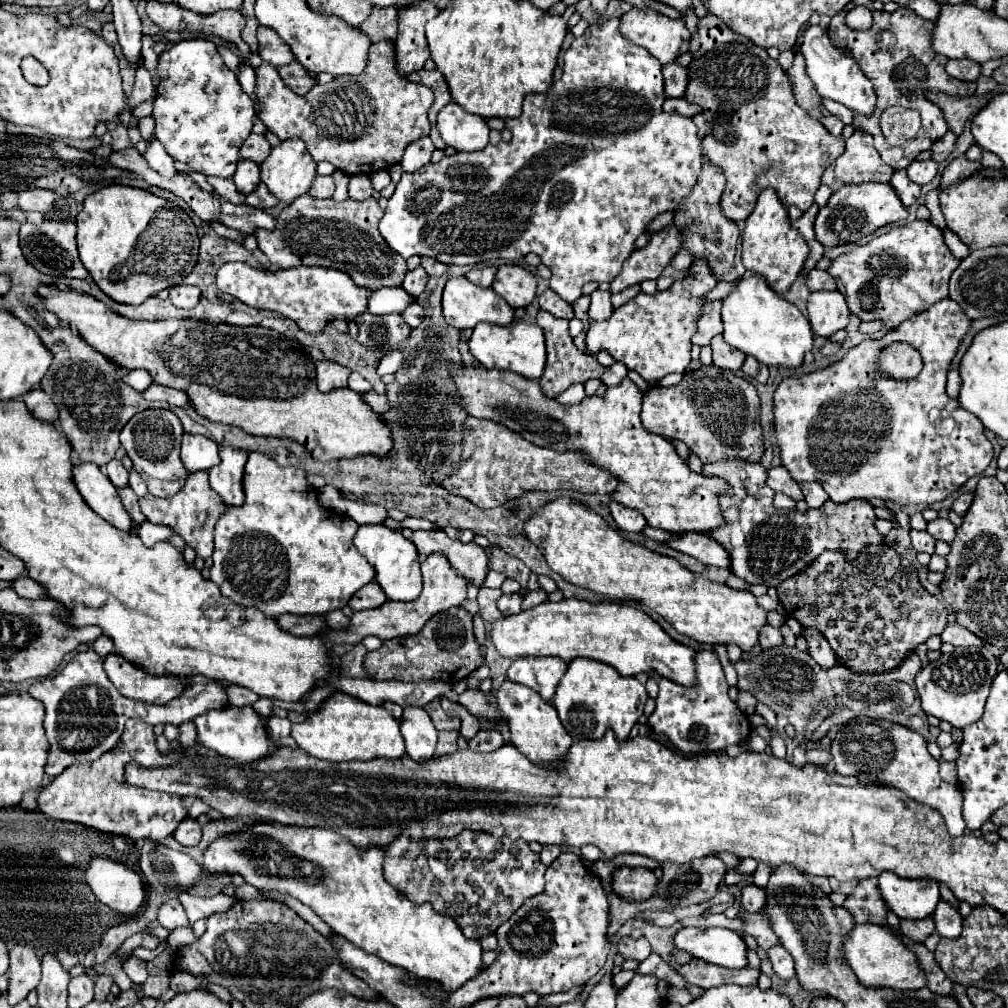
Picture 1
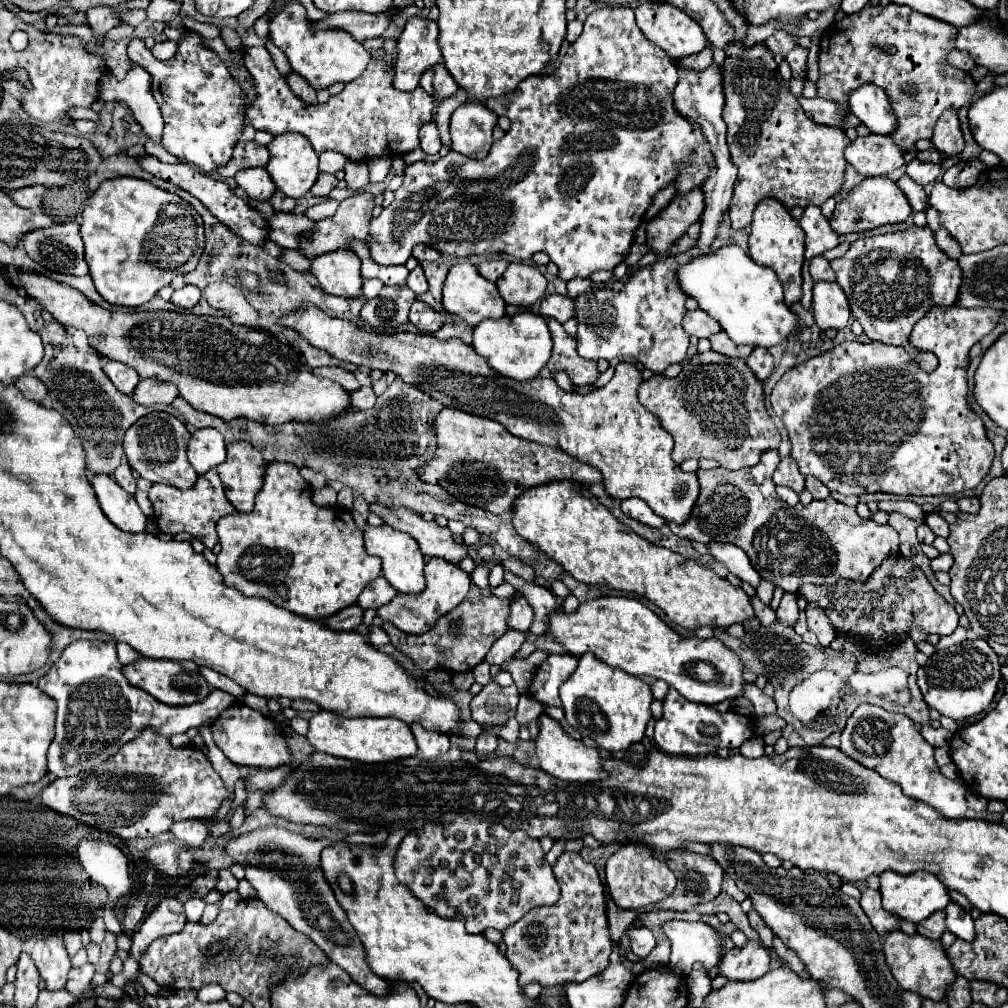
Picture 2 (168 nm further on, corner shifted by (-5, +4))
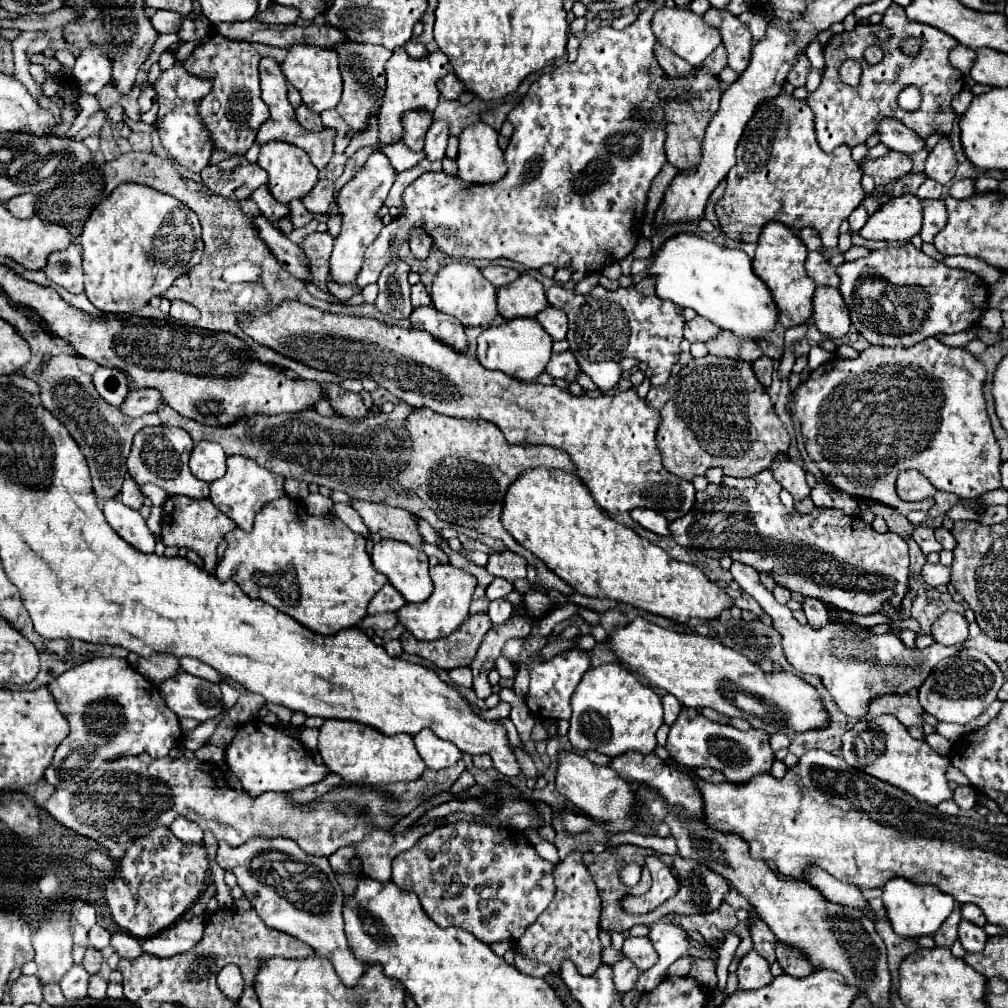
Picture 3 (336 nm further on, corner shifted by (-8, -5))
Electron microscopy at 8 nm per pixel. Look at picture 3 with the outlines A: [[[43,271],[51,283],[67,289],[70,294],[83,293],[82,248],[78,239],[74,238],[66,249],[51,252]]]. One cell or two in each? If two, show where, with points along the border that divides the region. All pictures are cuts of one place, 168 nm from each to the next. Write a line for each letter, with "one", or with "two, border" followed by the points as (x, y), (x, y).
A: one

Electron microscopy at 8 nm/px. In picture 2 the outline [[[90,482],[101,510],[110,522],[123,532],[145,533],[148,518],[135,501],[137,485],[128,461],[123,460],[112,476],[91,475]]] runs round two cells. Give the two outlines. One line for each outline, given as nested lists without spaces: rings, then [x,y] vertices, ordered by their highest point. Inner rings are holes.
[[[123,460],[120,466],[115,469],[115,473],[112,473],[112,479],[119,484],[121,488],[129,495],[134,496],[137,485],[136,480],[133,477],[132,468],[129,466],[128,461]]]
[[[91,475],[90,482],[101,510],[110,522],[123,532],[145,533],[148,518],[143,515],[134,496],[125,492],[109,475]]]

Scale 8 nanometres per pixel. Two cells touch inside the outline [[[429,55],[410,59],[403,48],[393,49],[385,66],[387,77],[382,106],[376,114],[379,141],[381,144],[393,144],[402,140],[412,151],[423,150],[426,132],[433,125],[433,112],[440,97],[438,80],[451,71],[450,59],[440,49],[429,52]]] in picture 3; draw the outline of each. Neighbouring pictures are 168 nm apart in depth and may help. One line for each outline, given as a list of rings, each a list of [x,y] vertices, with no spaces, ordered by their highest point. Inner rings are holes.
[[[403,48],[393,49],[385,66],[387,77],[386,89],[382,98],[382,106],[376,114],[379,141],[381,144],[393,144],[402,138],[401,118],[405,111],[426,109],[434,112],[440,97],[438,80],[451,71],[450,59],[440,49],[429,52],[429,55],[418,59],[410,59]]]
[[[426,109],[405,111],[401,118],[402,138],[400,140],[412,151],[422,151],[426,132],[433,125],[434,120],[433,112],[428,112]]]

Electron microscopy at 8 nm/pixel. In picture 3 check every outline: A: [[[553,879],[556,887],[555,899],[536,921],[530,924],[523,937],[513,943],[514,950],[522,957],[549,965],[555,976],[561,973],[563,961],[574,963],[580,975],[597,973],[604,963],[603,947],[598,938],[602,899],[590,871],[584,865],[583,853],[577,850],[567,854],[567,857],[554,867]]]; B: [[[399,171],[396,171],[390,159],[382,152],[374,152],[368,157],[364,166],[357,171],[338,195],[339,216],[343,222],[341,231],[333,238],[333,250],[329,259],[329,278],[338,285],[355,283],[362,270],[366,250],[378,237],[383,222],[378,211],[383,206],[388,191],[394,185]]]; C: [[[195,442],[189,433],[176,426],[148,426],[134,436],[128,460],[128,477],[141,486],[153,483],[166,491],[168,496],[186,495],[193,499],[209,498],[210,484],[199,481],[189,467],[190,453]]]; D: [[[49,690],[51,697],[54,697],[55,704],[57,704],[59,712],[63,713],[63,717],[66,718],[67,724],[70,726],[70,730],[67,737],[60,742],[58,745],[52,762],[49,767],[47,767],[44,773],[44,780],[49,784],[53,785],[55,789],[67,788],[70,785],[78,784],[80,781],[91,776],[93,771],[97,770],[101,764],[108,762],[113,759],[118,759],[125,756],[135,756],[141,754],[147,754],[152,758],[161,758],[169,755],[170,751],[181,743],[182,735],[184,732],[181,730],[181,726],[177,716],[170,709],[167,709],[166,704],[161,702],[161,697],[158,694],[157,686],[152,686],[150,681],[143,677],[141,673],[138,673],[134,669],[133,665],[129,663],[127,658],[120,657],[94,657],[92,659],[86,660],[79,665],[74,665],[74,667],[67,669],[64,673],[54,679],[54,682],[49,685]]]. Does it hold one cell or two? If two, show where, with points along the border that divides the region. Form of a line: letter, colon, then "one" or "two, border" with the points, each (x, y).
A: one
B: one
C: one
D: one

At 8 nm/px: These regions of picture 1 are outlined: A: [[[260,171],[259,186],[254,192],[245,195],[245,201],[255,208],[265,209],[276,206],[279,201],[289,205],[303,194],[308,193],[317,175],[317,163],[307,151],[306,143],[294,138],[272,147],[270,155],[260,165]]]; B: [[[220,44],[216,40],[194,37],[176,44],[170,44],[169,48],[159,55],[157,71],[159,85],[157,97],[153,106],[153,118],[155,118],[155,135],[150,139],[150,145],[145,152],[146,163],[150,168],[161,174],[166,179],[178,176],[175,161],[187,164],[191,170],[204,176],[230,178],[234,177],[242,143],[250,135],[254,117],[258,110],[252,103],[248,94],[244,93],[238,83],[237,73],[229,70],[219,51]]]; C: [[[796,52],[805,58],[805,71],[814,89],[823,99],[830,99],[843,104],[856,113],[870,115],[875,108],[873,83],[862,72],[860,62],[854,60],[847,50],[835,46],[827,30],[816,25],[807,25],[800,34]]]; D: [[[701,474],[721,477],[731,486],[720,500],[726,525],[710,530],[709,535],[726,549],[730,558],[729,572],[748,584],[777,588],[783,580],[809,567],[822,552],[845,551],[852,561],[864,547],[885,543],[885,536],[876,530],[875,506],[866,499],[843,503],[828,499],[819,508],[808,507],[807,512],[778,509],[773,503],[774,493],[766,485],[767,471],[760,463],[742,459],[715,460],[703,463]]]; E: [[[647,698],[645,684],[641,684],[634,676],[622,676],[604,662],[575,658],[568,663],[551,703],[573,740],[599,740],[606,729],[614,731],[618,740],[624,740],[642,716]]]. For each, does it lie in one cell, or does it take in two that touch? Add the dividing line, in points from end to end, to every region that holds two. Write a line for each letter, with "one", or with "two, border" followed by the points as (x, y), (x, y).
A: two, border (260, 181), (269, 191), (278, 201)
B: two, border (153, 138), (164, 148), (175, 160)
C: one
D: one
E: one

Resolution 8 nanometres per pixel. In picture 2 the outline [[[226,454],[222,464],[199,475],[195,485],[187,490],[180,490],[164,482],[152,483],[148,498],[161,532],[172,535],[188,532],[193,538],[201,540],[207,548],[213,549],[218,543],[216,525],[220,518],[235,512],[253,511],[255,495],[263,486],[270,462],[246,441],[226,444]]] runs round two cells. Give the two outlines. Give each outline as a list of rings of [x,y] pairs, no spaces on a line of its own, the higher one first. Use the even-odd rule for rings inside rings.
[[[246,441],[226,444],[226,454],[226,460],[215,467],[215,471],[221,479],[225,496],[236,512],[252,512],[255,495],[263,486],[266,468],[270,462],[264,459],[264,455],[260,451],[256,451],[255,447]]]
[[[215,469],[199,475],[195,485],[187,490],[180,490],[164,482],[152,483],[148,498],[153,505],[154,519],[161,532],[172,535],[188,532],[209,549],[213,549],[218,543],[217,521],[236,512],[225,496],[221,479]]]

